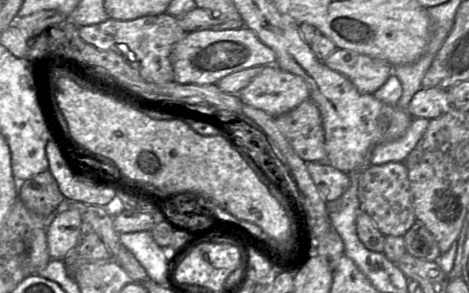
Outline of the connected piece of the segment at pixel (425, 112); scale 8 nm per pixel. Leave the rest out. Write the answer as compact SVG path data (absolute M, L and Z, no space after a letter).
M422 87L413 95L408 104L407 111L410 116L430 120L447 113L452 108L447 89Z

